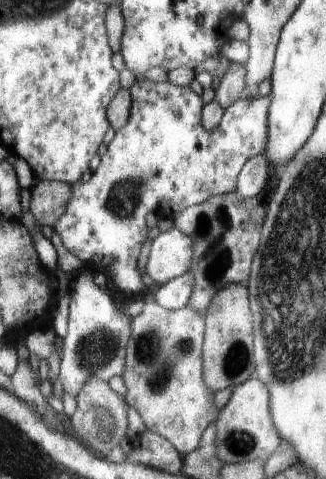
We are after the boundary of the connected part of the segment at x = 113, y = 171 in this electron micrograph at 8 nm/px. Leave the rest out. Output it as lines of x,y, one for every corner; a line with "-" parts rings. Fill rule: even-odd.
145,79
136,81
130,89
131,98
134,98
130,120
116,132
107,146
107,152
94,166
90,180
71,185
71,201
67,203
64,215
53,230
61,237
67,254
79,263
95,254
114,258
119,280
123,282
119,290
123,292
123,296
137,301
136,298
147,290
137,268
137,260
140,260
139,254
147,236
145,214
157,210
158,213
178,215
190,206
201,204
211,197
235,192
246,162
258,154
266,153
270,130
270,96
242,96
224,110
221,122
210,131
201,120
203,102
189,85
178,87
168,80
156,83

